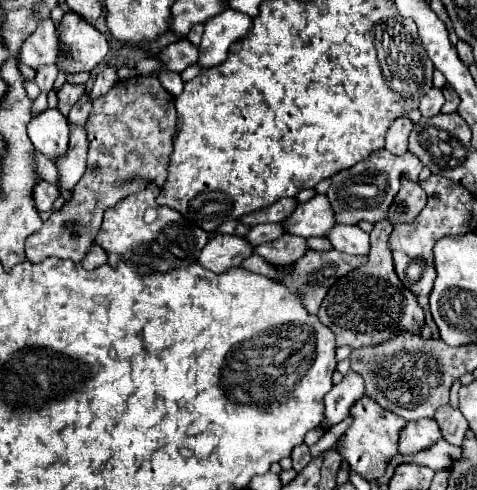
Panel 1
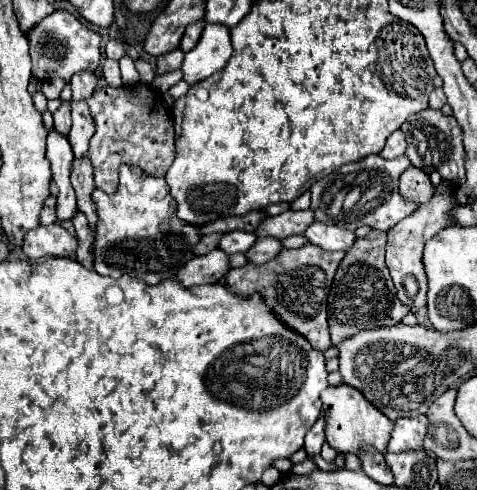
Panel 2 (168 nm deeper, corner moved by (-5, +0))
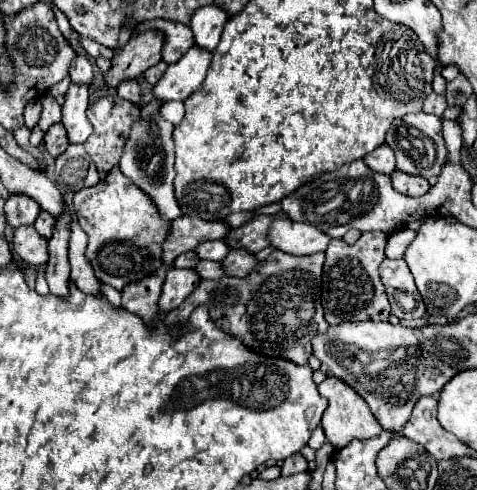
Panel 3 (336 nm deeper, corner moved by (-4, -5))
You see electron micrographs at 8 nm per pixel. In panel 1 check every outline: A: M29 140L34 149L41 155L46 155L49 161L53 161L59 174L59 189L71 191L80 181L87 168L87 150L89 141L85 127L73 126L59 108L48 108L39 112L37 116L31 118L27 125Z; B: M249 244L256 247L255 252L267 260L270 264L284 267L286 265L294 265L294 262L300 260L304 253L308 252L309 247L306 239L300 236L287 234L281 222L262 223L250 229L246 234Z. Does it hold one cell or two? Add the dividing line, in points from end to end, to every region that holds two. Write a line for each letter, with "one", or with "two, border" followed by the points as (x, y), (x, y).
A: two, border (69, 124), (67, 148), (62, 154), (58, 154), (53, 161)
B: two, border (286, 234), (284, 233), (271, 241), (260, 243), (256, 247)

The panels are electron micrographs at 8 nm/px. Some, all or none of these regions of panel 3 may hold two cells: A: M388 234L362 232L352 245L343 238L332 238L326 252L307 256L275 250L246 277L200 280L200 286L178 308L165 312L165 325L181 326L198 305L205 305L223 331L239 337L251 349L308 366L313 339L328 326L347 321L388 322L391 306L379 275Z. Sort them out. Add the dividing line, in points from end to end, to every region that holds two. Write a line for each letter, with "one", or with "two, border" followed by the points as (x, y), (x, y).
A: two, border (325, 252), (320, 277), (320, 300), (323, 317), (329, 325)

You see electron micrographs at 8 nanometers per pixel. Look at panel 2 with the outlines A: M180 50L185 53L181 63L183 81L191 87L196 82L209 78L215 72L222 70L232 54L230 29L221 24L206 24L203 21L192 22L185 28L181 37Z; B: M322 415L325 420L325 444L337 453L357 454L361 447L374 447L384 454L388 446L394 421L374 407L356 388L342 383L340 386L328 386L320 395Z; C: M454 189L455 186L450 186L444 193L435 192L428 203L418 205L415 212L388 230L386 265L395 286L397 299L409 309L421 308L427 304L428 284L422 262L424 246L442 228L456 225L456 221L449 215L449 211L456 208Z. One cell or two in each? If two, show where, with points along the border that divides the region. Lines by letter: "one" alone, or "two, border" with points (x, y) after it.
A: two, border (206, 25), (194, 46), (185, 53)
B: one
C: one

